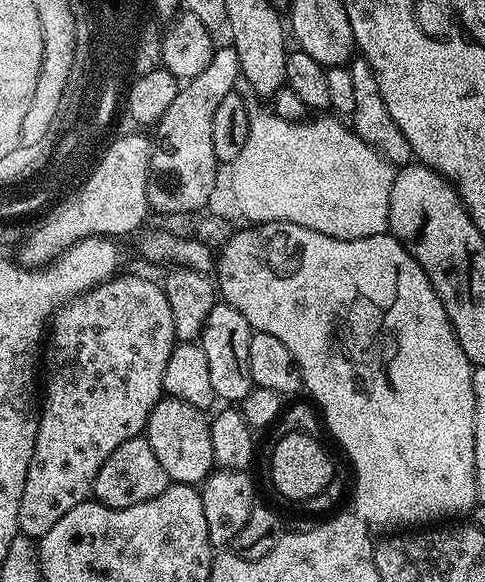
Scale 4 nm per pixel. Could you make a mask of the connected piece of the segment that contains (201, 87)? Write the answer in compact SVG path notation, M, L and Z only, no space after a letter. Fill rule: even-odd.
M233 47L215 48L212 59L200 75L189 78L179 88L176 99L172 99L168 111L159 119L156 132L158 141L153 146L150 154L150 186L148 187L148 199L150 208L157 213L194 213L205 210L210 196L214 193L214 180L218 177L220 162L216 159L216 151L212 151L212 115L216 115L216 107L220 107L220 99L224 95L235 92L237 81L240 81L242 68L238 62L238 55Z

